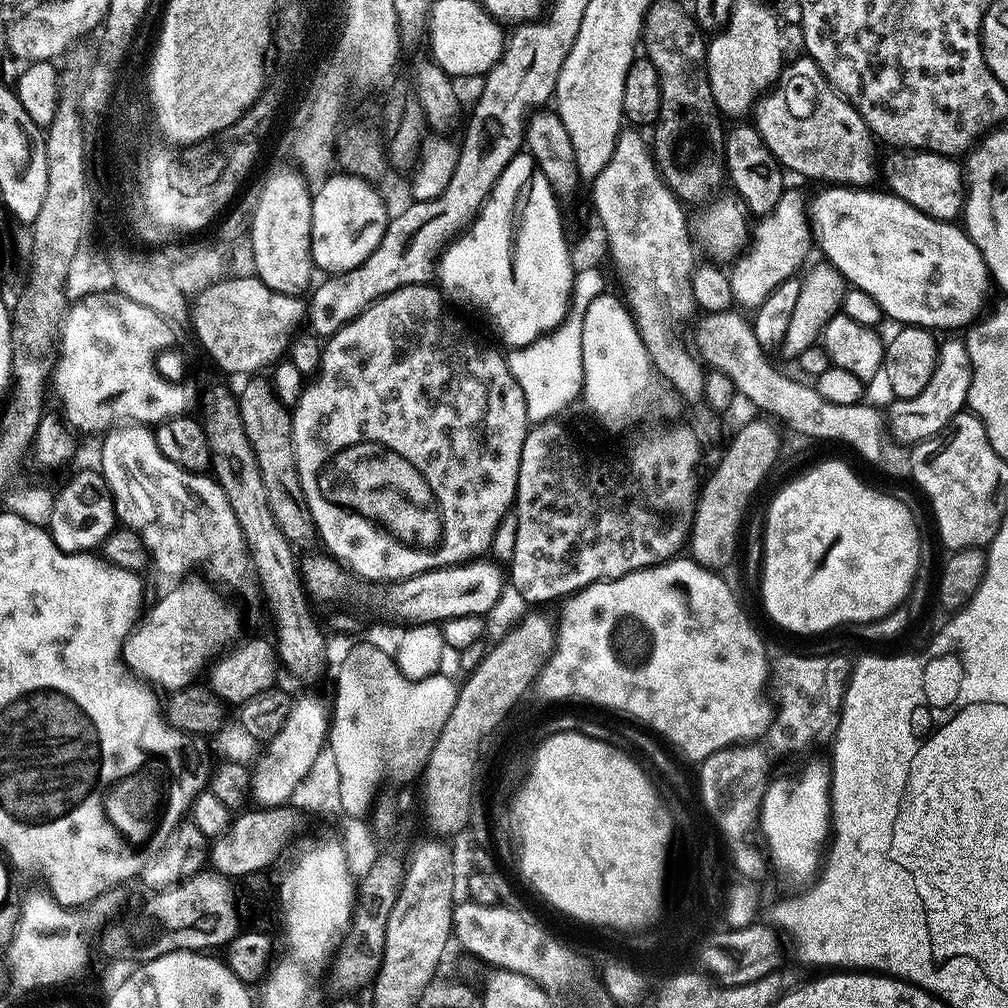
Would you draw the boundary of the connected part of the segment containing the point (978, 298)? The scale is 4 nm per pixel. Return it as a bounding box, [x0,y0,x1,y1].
[806,186,990,330]

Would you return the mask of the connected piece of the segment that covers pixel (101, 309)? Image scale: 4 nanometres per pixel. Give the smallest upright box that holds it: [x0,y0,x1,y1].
[50,292,181,434]

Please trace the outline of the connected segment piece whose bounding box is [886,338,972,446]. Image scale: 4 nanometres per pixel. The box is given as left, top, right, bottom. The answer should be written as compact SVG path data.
M963 339L948 340L939 345L938 363L934 374L930 374L930 382L926 382L926 390L909 400L893 399L892 409L887 409L886 422L900 440L905 440L908 446L915 446L921 440L938 434L954 417L965 411L970 390L970 354Z

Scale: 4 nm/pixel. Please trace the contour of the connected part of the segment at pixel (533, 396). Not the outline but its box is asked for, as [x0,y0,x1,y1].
[507,318,584,425]

